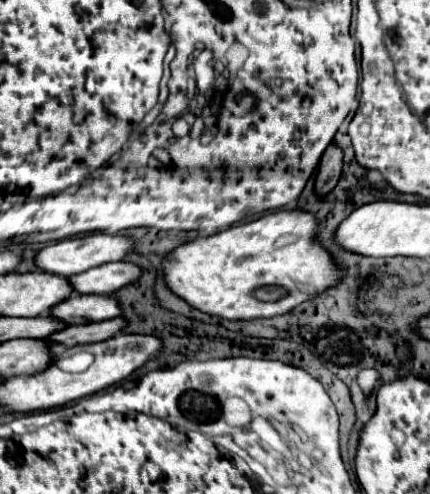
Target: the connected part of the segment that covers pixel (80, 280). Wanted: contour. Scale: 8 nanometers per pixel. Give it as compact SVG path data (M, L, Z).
M105 263L99 267L93 267L85 273L77 273L69 277L69 285L73 287L75 293L85 295L85 293L97 293L97 295L109 295L121 285L137 281L141 275L141 269L133 263Z

